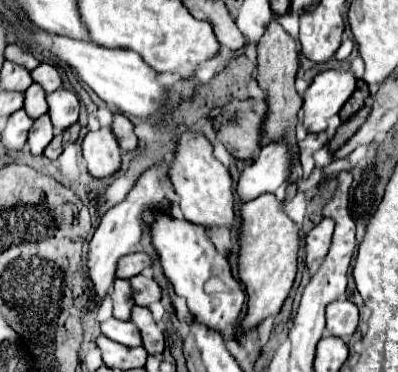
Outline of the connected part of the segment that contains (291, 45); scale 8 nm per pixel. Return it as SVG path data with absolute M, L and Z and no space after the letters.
M272 20L258 40L258 84L266 92L268 98L268 116L262 128L262 146L266 142L274 142L274 138L282 138L286 130L296 128L296 114L302 106L302 98L294 88L294 76L298 72L298 48L296 40L280 26L278 20Z

